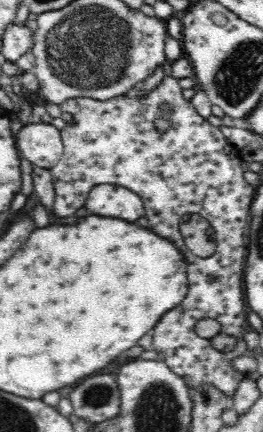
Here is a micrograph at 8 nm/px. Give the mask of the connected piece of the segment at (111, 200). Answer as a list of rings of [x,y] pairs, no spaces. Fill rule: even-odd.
[[[116,184],[94,186],[86,198],[85,206],[95,214],[115,216],[131,222],[146,214],[141,196],[125,186]]]

